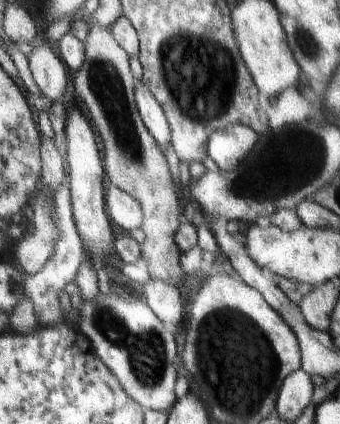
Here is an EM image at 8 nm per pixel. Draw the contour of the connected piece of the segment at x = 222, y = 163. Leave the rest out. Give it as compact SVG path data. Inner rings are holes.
M229 125L211 133L206 153L222 171L235 170L250 153L259 135L245 125Z

